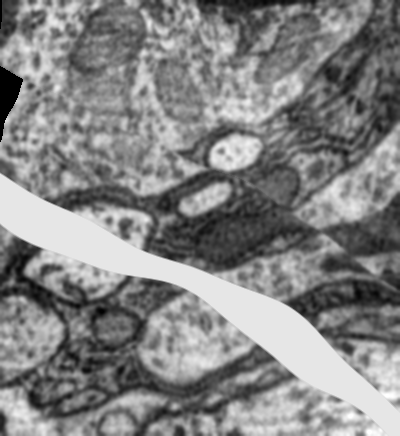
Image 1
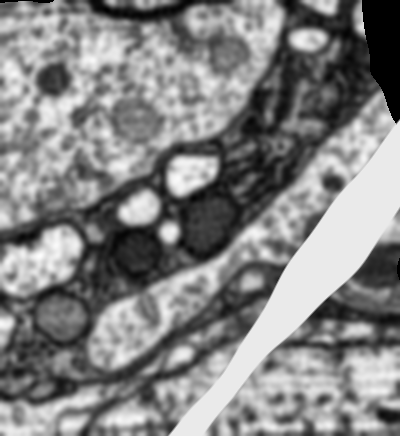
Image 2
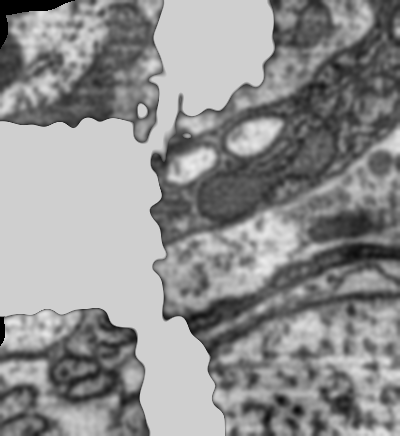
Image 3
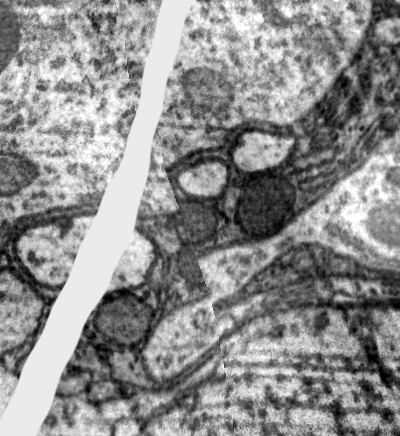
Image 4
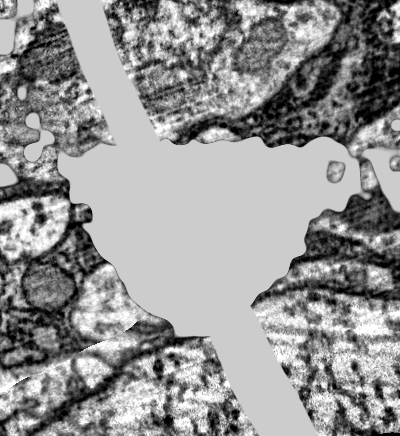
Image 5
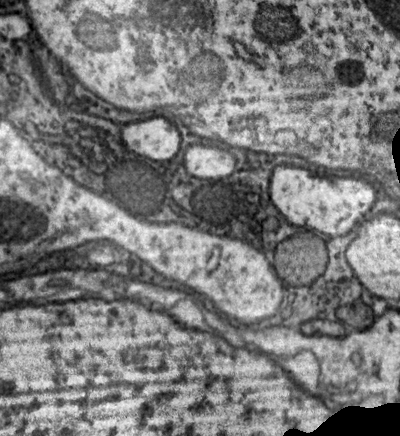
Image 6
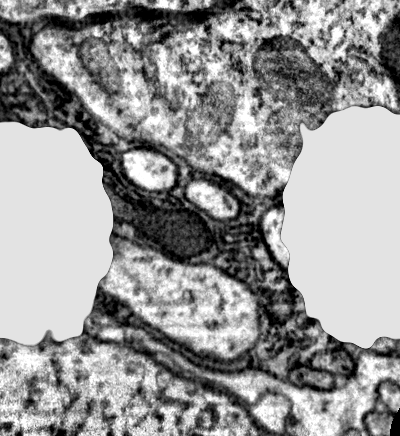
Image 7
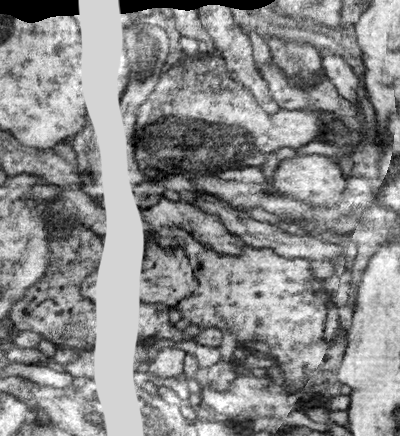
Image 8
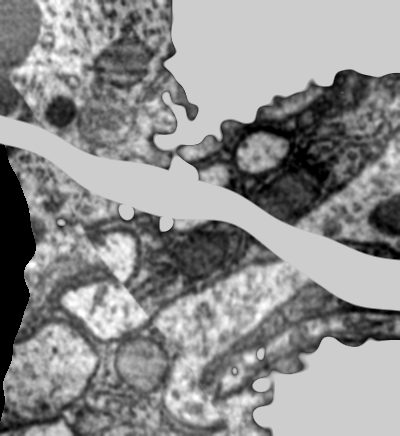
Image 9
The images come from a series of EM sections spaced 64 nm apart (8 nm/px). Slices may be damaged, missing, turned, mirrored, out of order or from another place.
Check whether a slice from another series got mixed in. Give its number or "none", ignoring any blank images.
8

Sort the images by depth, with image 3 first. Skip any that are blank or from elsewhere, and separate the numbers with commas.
3, 7, 1, 5, 9, 6, 2, 4

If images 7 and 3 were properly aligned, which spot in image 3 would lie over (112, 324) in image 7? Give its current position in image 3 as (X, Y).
(294, 293)

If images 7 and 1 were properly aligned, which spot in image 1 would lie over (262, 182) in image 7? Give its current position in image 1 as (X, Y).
(152, 178)

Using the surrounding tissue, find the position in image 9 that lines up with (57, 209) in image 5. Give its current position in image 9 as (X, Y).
(122, 244)

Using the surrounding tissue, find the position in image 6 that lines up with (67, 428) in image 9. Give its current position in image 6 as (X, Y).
(382, 316)

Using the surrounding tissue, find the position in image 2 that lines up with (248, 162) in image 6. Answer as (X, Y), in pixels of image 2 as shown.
(98, 211)

